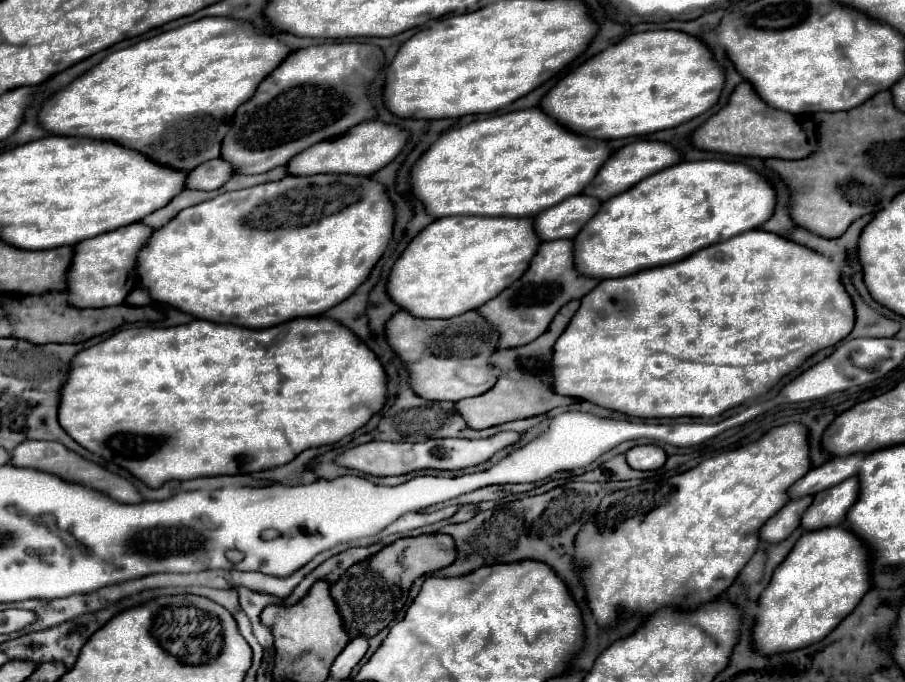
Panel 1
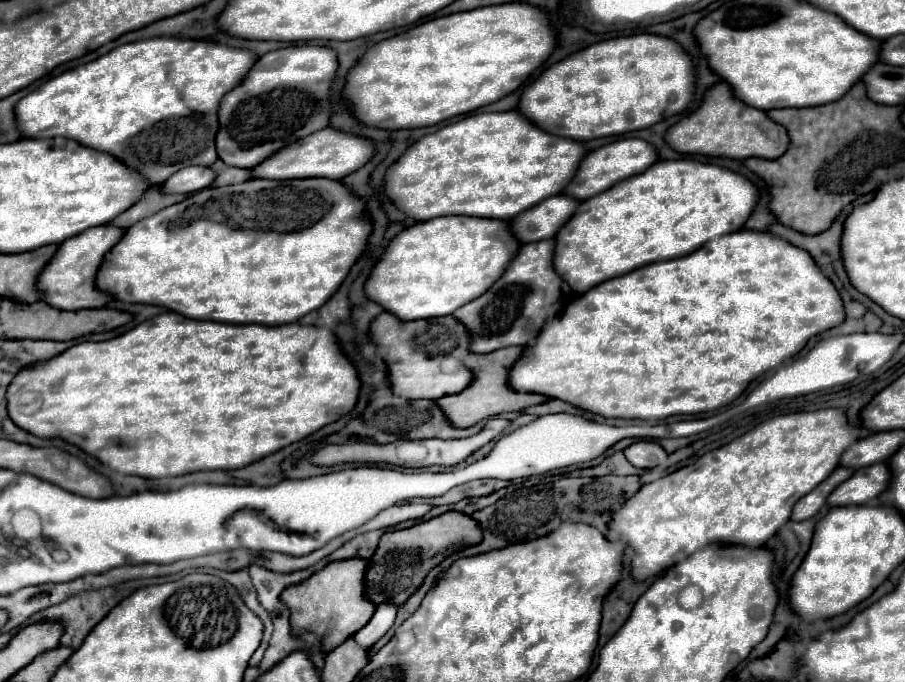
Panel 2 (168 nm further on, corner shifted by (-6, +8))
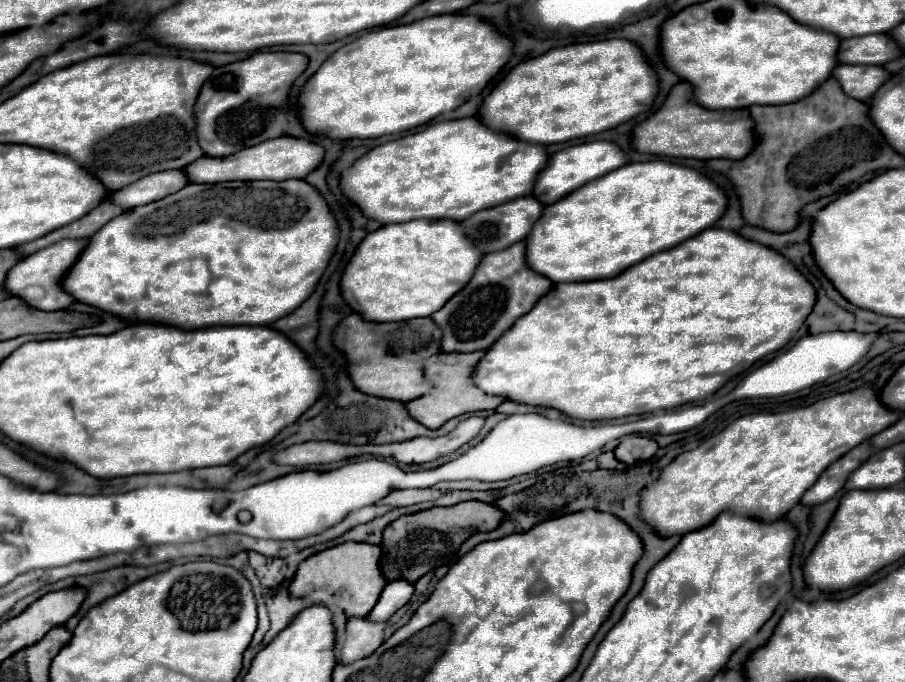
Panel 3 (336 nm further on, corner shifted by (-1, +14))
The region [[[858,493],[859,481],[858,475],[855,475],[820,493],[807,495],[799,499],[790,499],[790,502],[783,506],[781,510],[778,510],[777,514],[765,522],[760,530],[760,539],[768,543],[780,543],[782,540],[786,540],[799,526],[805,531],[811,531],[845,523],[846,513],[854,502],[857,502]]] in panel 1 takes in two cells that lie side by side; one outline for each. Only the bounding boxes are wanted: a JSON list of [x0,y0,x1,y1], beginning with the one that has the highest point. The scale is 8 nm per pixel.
[[800,475,859,531],[760,495,814,543]]

